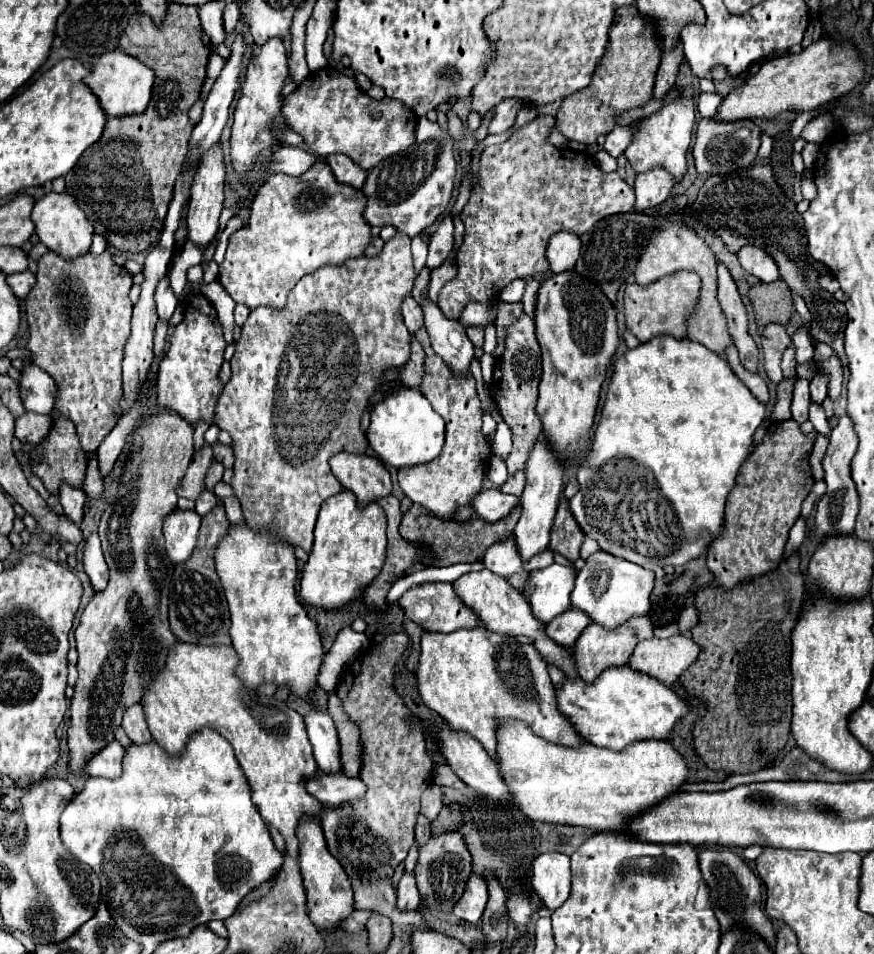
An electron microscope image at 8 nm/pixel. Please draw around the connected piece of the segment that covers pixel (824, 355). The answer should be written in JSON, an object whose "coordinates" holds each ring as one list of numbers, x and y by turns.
{"coordinates":[[816,343,814,347,814,357,813,360,816,360,818,363,822,363,824,359,830,359,832,357,834,351,826,343]]}

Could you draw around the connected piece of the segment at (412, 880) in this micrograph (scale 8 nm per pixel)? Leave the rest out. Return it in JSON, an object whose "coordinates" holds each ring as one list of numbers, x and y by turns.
{"coordinates":[[406,871,402,875,396,895,398,895,398,909,400,911,414,911,420,907,420,895,416,889,416,875,414,873]]}

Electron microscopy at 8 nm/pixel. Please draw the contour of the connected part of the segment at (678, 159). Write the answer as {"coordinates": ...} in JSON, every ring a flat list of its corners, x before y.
{"coordinates":[[692,89,678,93,678,99,674,103,668,103,658,113,644,117,638,127,638,135,626,149,626,157,632,165,632,169,636,173,646,173,650,169,662,167,672,175,674,183,680,183,684,179,684,175,688,173,686,151,690,145,694,119,696,119,696,115,694,115,694,103,692,103]]}

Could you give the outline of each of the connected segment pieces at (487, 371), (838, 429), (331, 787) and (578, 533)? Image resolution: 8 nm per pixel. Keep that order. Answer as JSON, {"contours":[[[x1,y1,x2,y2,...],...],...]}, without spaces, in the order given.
{"contours":[[[484,353,484,355,480,357,480,363,482,363,482,375,484,375,484,383,490,383,490,381,492,381,492,371,494,371,494,363,496,363,496,359,494,359,492,355]],[[848,415,840,417,838,425,832,429,830,433,830,445,828,451,822,459,822,467,824,467,824,481,828,485,826,495,822,495,822,499,816,505,816,527,818,531,828,539,828,537,836,537,836,535,850,535,854,533,854,521,858,515,858,493,856,493,856,485,850,477,850,461,856,453,858,447,858,437,852,429,852,421]],[[318,771,318,777,306,781,306,789,314,795,324,807,340,809,344,805,354,805,366,795,366,785,360,779,350,779,346,775,324,775]],[[562,497,556,519,554,519,554,527,552,527,550,549,564,555,570,561,576,561,580,559,580,547,584,543,584,537,586,535,578,527,578,521,574,519,574,515,570,515,568,499]]]}

